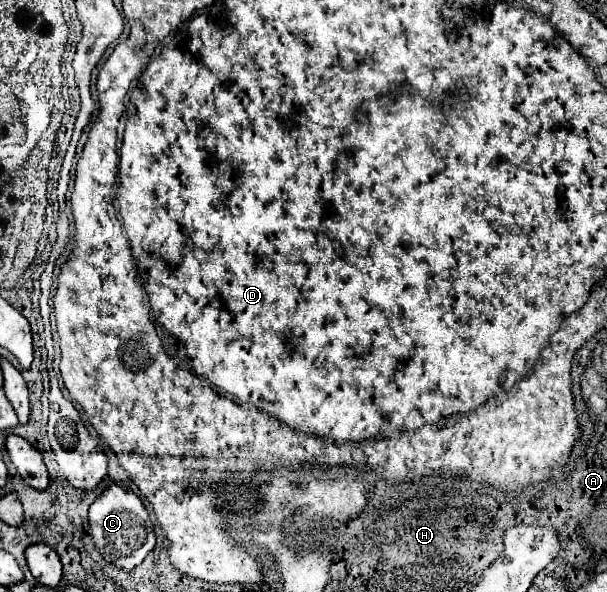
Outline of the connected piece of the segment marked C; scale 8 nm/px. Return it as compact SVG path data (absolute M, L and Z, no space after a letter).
M111 484L89 508L89 534L93 538L95 548L103 556L105 562L113 562L117 568L131 572L135 566L143 562L143 558L155 546L155 532L151 526L151 518L141 502L141 498L123 486Z

